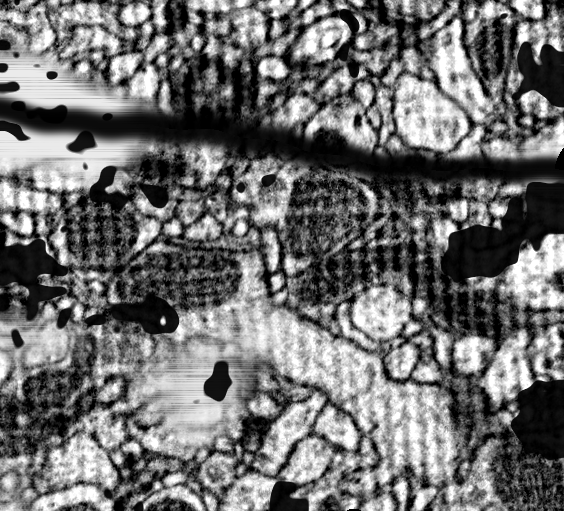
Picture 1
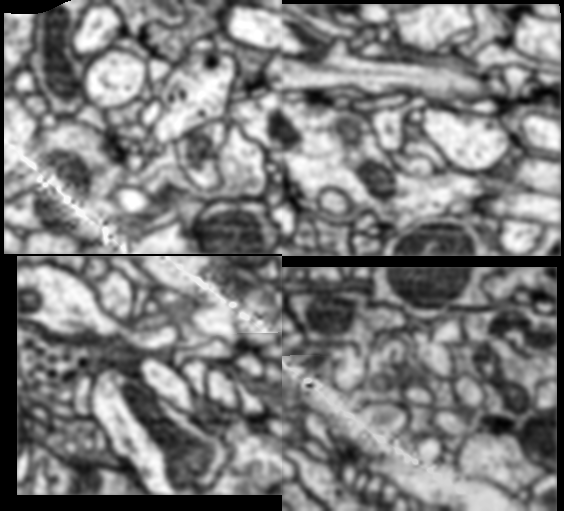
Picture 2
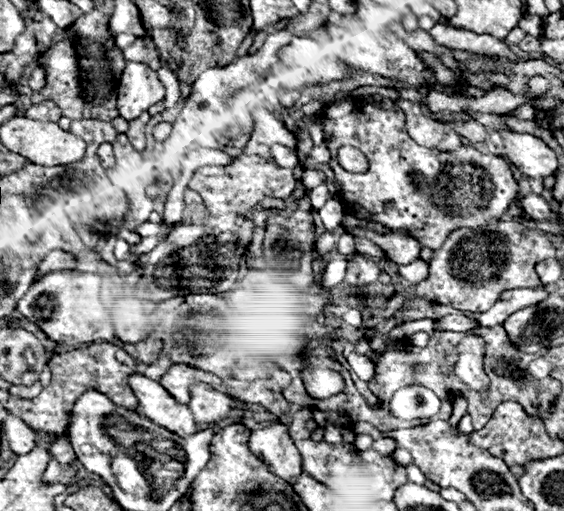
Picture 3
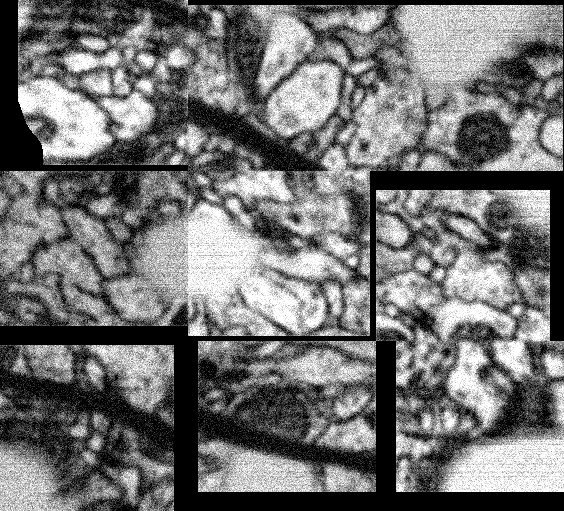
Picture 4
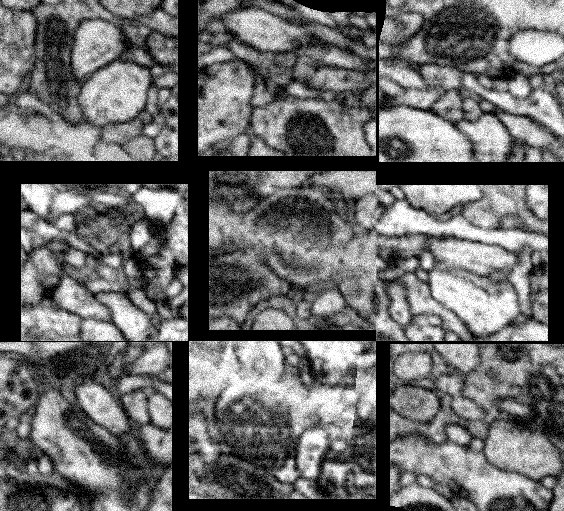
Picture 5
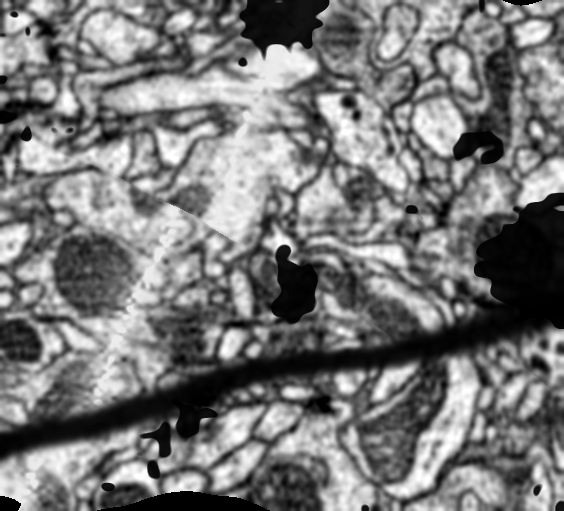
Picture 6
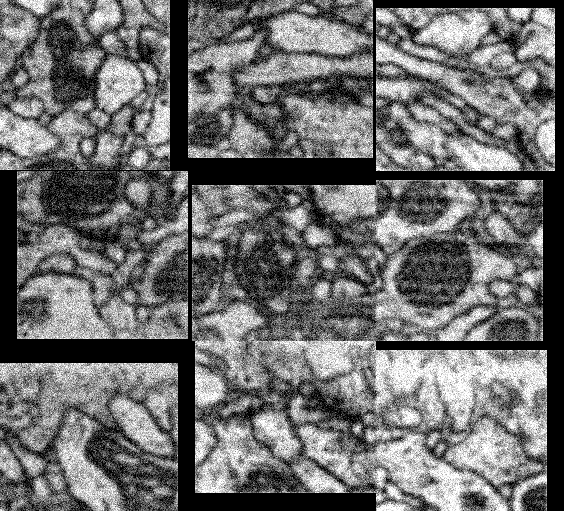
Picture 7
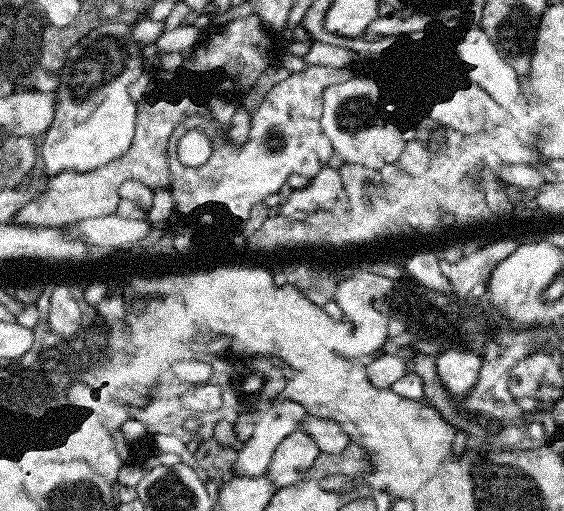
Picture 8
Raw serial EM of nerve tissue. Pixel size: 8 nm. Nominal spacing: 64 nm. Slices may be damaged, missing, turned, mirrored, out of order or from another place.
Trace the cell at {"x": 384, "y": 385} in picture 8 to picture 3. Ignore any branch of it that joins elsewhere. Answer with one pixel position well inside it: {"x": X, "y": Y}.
{"x": 208, "y": 405}

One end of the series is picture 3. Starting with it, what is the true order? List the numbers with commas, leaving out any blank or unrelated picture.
3, 7, 6, 2, 5, 4, 1, 8

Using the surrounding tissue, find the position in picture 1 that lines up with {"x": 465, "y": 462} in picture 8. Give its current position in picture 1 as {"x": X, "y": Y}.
{"x": 485, "y": 440}

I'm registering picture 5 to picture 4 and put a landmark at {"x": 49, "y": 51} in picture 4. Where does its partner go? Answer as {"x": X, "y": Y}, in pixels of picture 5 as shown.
{"x": 399, "y": 74}

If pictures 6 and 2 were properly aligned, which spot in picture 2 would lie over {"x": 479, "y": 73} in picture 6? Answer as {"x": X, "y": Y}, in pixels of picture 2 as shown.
{"x": 79, "y": 28}

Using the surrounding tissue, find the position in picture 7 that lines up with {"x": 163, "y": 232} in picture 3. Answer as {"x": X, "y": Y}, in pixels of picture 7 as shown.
{"x": 158, "y": 237}

